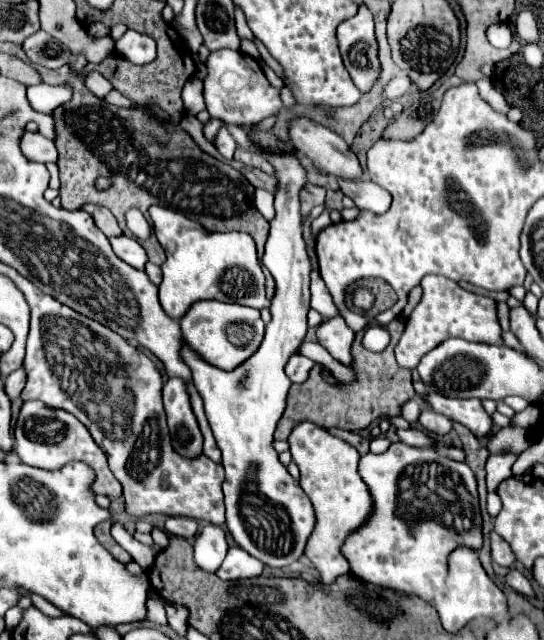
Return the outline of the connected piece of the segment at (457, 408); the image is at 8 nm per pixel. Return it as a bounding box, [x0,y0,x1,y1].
[426,389,494,439]

